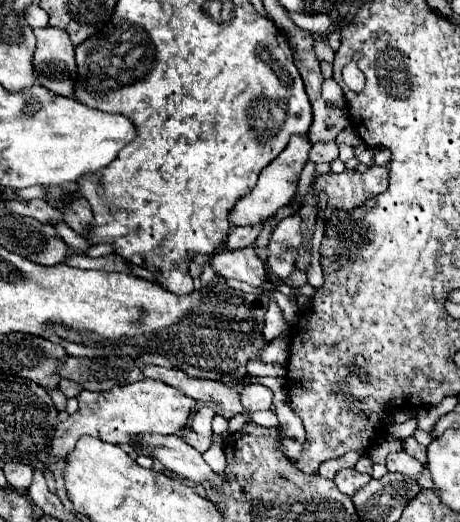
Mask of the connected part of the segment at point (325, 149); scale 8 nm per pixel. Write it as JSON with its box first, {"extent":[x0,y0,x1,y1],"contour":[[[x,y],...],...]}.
{"extent":[309,142,339,164],"contour":[[[315,142],[311,152],[309,152],[309,160],[315,162],[315,164],[321,164],[321,162],[331,162],[339,156],[339,150],[337,150],[337,144],[335,142]]]}

